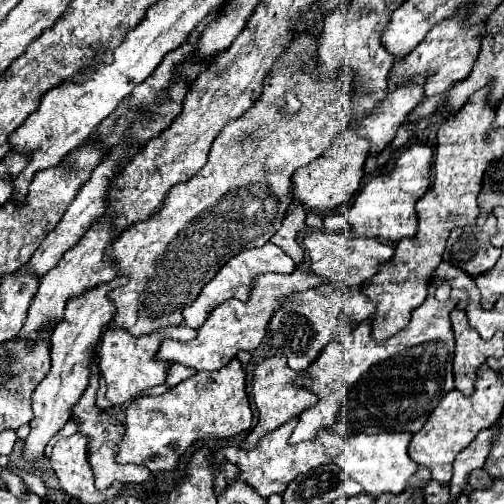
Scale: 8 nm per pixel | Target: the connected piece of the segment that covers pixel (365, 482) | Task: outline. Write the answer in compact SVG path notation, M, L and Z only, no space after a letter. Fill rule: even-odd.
M381 432L375 436L369 434L357 434L349 438L347 448L339 454L339 466L363 486L363 490L371 496L381 494L401 494L407 486L407 480L417 472L417 464L409 458L407 446L409 446L411 434L409 432Z

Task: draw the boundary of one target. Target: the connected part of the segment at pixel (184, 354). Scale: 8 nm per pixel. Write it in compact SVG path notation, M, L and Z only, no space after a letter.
M297 268L295 272L283 276L283 274L263 274L255 280L253 292L249 296L247 302L241 300L227 300L223 304L219 304L211 316L207 318L207 322L197 330L197 338L191 342L175 342L175 340L165 340L159 348L159 358L161 360L171 360L171 362L179 362L183 366L191 366L195 370L219 370L225 364L229 364L239 350L245 352L253 352L261 340L267 334L267 324L273 318L273 314L281 308L281 300L289 294L295 292L307 292L315 286L321 286L325 280L313 272L301 270Z

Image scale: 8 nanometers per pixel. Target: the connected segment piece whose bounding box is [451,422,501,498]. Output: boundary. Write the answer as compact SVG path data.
M493 424L491 428L487 430L481 430L477 434L477 438L463 450L457 454L455 458L455 464L453 464L453 480L451 480L451 498L455 498L457 494L461 494L467 486L467 478L469 474L475 470L475 468L483 468L487 458L489 458L489 452L491 452L491 446L499 434L499 428L501 424Z

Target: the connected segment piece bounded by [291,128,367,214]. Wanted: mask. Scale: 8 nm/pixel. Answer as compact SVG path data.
M347 128L347 136L335 138L331 146L325 150L321 158L299 168L293 176L293 202L303 204L309 210L317 210L321 214L331 212L339 204L347 202L359 188L363 178L363 166L367 160L367 140L361 140L353 128Z

